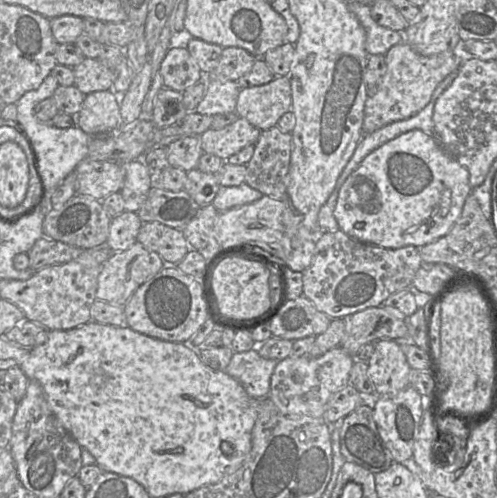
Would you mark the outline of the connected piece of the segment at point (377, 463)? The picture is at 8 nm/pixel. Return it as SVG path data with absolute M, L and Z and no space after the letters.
M362 405L339 423L340 450L347 462L353 462L373 474L387 470L394 462L390 451L381 439L374 421L374 409Z

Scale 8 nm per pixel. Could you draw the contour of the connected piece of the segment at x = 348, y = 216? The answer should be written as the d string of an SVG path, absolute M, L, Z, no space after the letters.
M411 130L378 147L363 159L340 188L334 217L340 230L360 242L386 249L421 248L451 230L471 191L468 170L447 154L433 135Z

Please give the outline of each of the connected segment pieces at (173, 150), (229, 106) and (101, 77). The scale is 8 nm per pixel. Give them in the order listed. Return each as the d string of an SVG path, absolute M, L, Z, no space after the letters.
M200 136L182 137L165 149L169 166L181 168L187 173L197 168L199 159L204 153Z
M213 77L206 78L206 94L196 107L195 112L209 116L235 112L237 98L241 90L237 83Z
M87 58L73 67L74 85L85 95L113 89L114 72L98 59Z

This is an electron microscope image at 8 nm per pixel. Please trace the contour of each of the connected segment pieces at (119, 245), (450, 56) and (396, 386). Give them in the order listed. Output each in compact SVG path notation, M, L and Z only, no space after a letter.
M124 211L112 218L106 246L113 252L122 252L137 242L143 222L135 212Z
M407 43L392 46L385 54L386 72L374 95L368 96L364 107L363 135L387 124L407 119L421 111L431 99L436 87L453 71L457 71L462 53L444 52L433 56L416 53Z
M381 339L374 343L374 352L368 361L368 376L380 396L407 388L410 370L399 342Z

